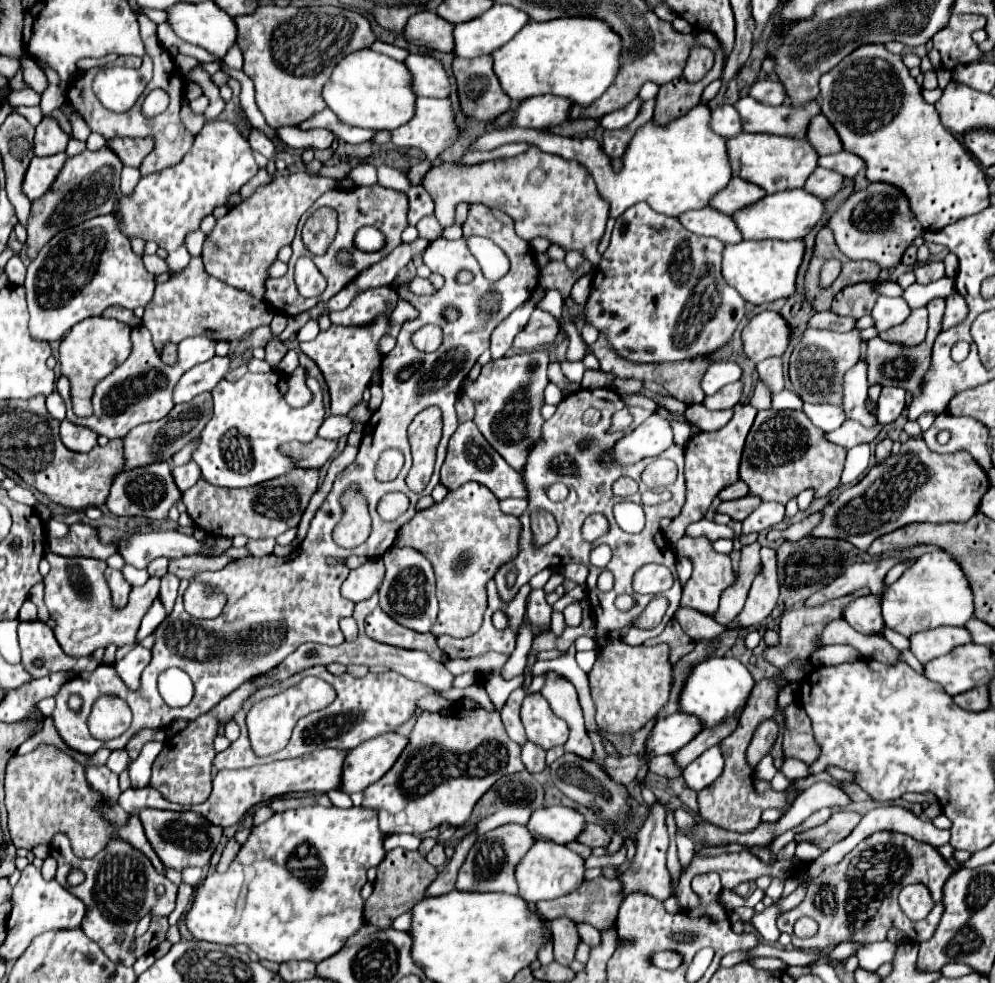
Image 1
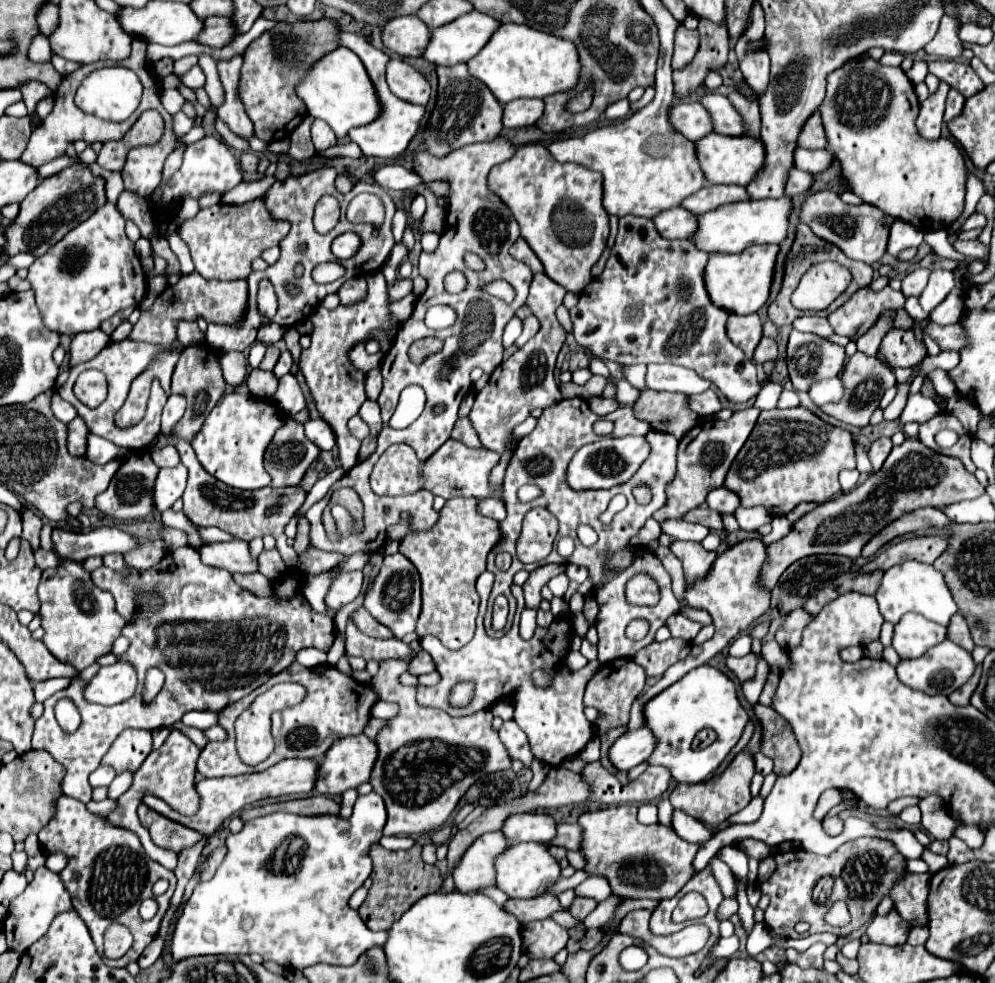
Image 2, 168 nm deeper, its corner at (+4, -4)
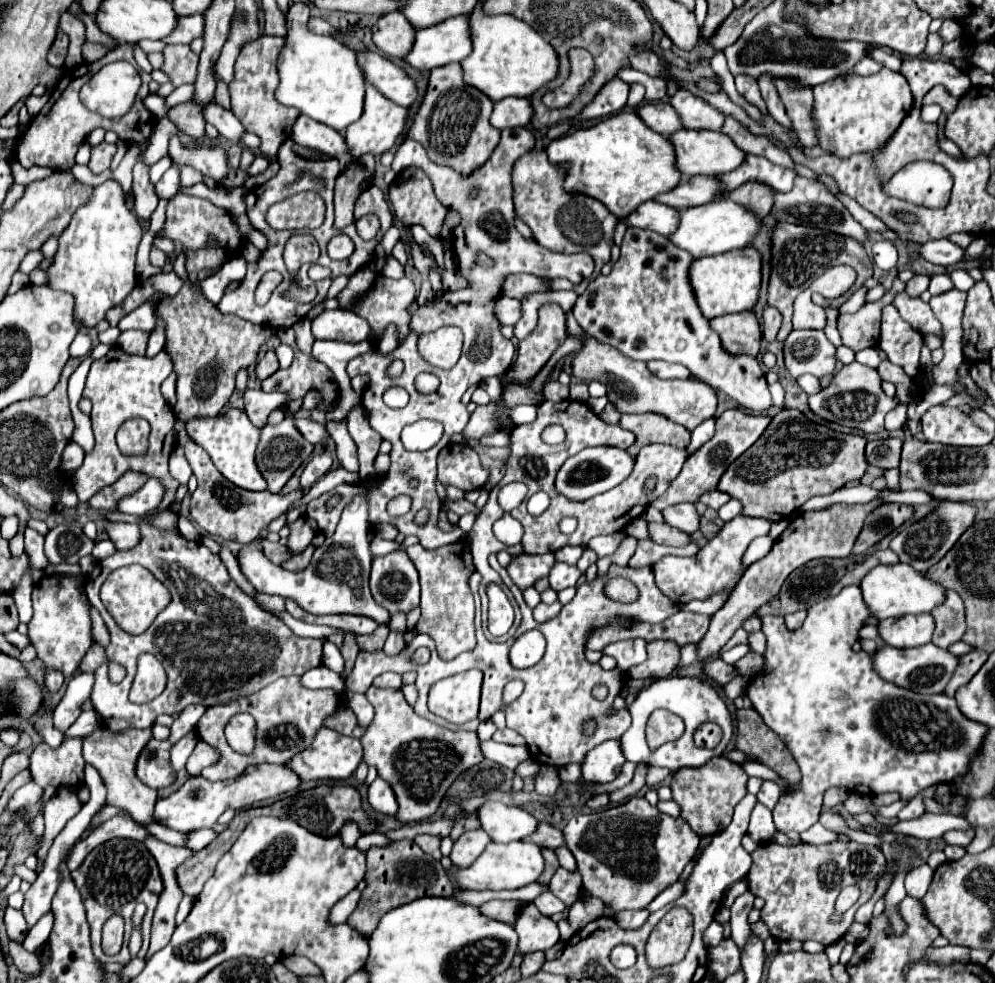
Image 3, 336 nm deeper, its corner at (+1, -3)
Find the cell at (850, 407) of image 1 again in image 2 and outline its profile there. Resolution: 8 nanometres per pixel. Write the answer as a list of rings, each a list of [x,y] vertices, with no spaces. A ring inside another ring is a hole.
[[[834,377],[834,379],[826,379],[826,381],[818,381],[810,387],[810,399],[816,405],[826,405],[826,403],[838,403],[842,399],[844,393],[844,385],[842,385],[842,377]]]

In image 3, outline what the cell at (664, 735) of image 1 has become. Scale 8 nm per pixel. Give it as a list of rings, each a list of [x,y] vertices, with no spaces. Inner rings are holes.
[[[609,740],[589,750],[581,762],[583,782],[611,782],[621,772],[625,756],[621,754],[619,740]]]

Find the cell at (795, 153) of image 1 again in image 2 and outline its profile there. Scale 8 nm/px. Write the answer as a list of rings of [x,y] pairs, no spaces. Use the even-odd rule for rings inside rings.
[[[710,133],[710,135],[706,135],[706,139],[698,139],[696,147],[698,147],[698,161],[702,163],[702,171],[706,175],[706,181],[714,183],[714,185],[742,185],[742,187],[746,187],[764,169],[766,149],[764,149],[764,143],[760,137],[752,137],[752,135],[728,137],[728,135]]]

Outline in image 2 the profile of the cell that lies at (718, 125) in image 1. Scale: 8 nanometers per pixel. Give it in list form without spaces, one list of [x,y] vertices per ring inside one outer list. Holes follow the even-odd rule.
[[[680,103],[680,105],[674,105],[672,111],[670,111],[670,121],[690,141],[698,141],[698,139],[714,133],[712,117],[702,107],[702,103]]]

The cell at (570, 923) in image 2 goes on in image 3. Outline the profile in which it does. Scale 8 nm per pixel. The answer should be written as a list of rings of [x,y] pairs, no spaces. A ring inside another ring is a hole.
[[[541,892],[533,902],[545,916],[553,916],[553,914],[565,910],[565,904],[557,896],[553,896],[551,892]]]

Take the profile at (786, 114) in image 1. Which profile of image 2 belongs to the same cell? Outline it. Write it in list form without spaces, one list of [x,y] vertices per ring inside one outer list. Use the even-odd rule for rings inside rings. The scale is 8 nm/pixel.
[[[708,93],[700,101],[714,119],[714,131],[722,135],[746,135],[746,123],[728,97],[720,93]]]

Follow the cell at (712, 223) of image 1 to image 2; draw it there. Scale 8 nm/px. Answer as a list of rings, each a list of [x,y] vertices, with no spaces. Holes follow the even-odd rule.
[[[678,207],[674,211],[664,211],[654,217],[658,233],[666,239],[690,239],[698,231],[698,219],[694,213]]]

